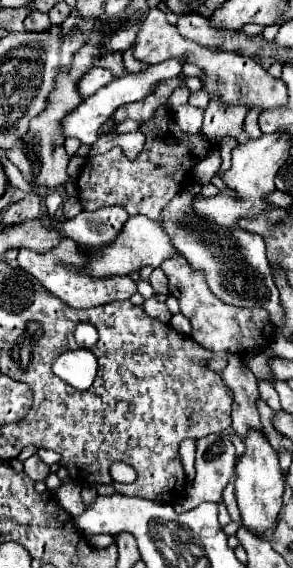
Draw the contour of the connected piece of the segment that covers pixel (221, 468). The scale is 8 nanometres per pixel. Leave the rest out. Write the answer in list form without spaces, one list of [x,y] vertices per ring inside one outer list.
[[[218,432],[218,434],[198,438],[196,440],[196,478],[194,478],[192,486],[184,492],[182,500],[174,504],[174,510],[188,512],[202,502],[220,502],[226,484],[234,476],[236,460],[238,460],[238,456],[236,456],[236,450],[234,450],[234,444],[232,444],[228,432]]]

